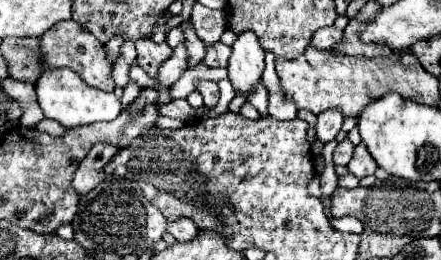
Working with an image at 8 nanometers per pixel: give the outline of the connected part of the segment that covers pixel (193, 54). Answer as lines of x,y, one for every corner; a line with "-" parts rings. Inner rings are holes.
186,21
186,23
182,23
184,25
184,33
186,33
186,49
190,51
190,55
188,55
188,65
190,67
194,67
194,65
200,65
202,63
202,59
204,59
204,51
206,51
206,45
196,37
196,33
192,31
192,25
190,25
190,21

